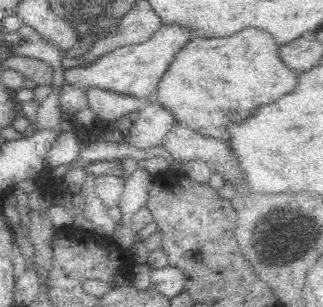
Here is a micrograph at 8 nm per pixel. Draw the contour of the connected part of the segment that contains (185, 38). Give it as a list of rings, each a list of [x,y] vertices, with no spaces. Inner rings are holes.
[[[162,24],[150,40],[143,44],[124,46],[116,48],[107,54],[104,54],[96,61],[92,61],[90,66],[84,68],[76,67],[58,72],[58,80],[64,84],[72,85],[86,91],[86,88],[99,88],[100,90],[109,90],[135,96],[138,98],[151,98],[170,68],[174,56],[178,54],[194,38],[192,30],[178,26],[177,24]]]

